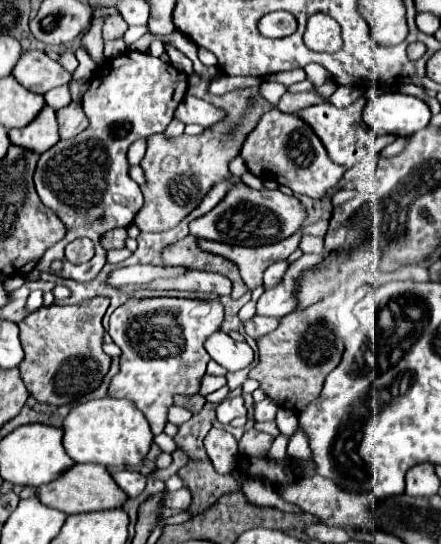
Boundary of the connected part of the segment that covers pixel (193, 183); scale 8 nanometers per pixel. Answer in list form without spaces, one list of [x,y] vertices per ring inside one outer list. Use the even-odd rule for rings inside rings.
[[[259,86],[233,90],[223,96],[209,96],[211,104],[225,112],[225,118],[207,126],[197,136],[181,134],[177,138],[165,138],[161,134],[149,136],[147,154],[141,160],[147,184],[141,186],[145,204],[135,218],[135,226],[141,232],[165,232],[175,228],[187,214],[191,214],[207,192],[231,178],[229,162],[239,156],[241,144],[245,142],[249,130],[257,126],[261,116],[271,108],[271,104],[259,94]]]

